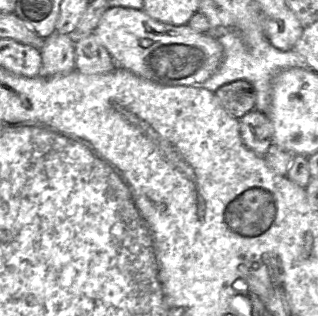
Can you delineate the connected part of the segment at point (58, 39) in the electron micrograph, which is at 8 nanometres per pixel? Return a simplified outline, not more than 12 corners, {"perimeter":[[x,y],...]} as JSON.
{"perimeter":[[54,32],[40,49],[38,76],[75,70],[75,40]]}

